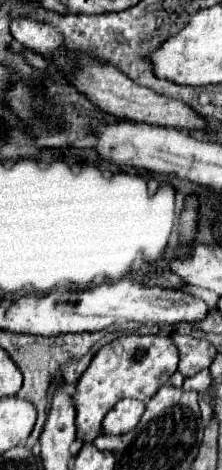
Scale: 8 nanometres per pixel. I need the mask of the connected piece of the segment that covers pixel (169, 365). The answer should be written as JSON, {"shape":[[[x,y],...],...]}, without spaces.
{"shape":[[[150,334],[150,336],[120,336],[110,344],[102,346],[86,372],[80,376],[76,384],[76,430],[78,438],[84,442],[92,442],[102,432],[102,420],[106,412],[122,398],[138,398],[148,400],[158,392],[160,386],[168,382],[168,378],[178,368],[178,348],[174,346],[170,336]]]}

